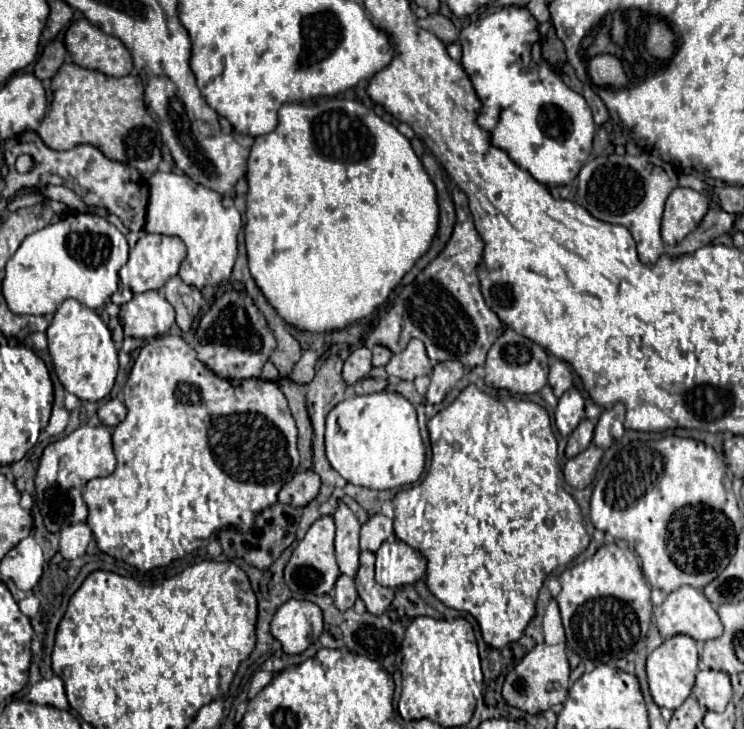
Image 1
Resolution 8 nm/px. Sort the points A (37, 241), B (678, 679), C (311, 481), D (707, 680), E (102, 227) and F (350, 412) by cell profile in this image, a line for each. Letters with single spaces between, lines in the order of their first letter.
A E
B
C
D
F

